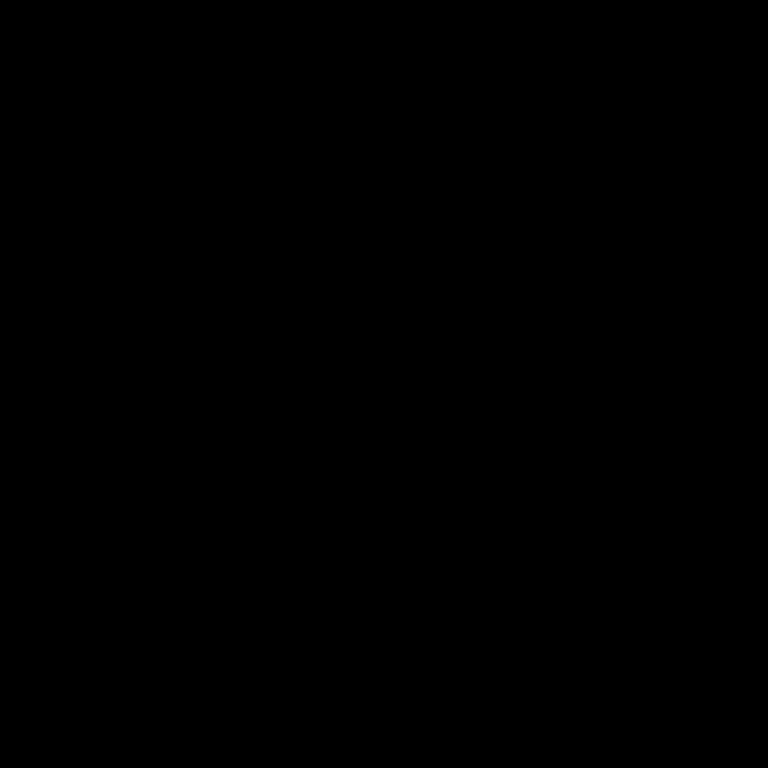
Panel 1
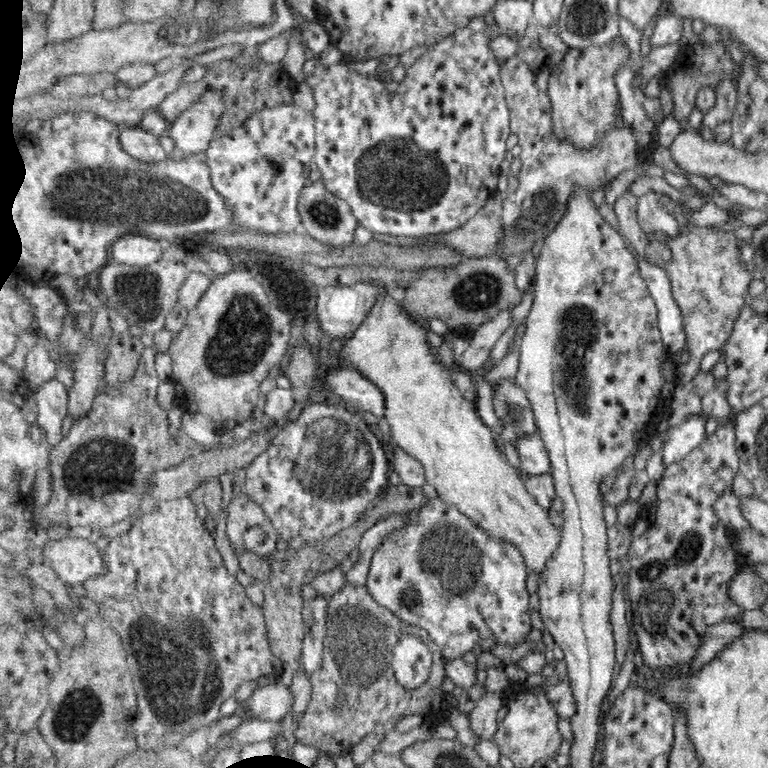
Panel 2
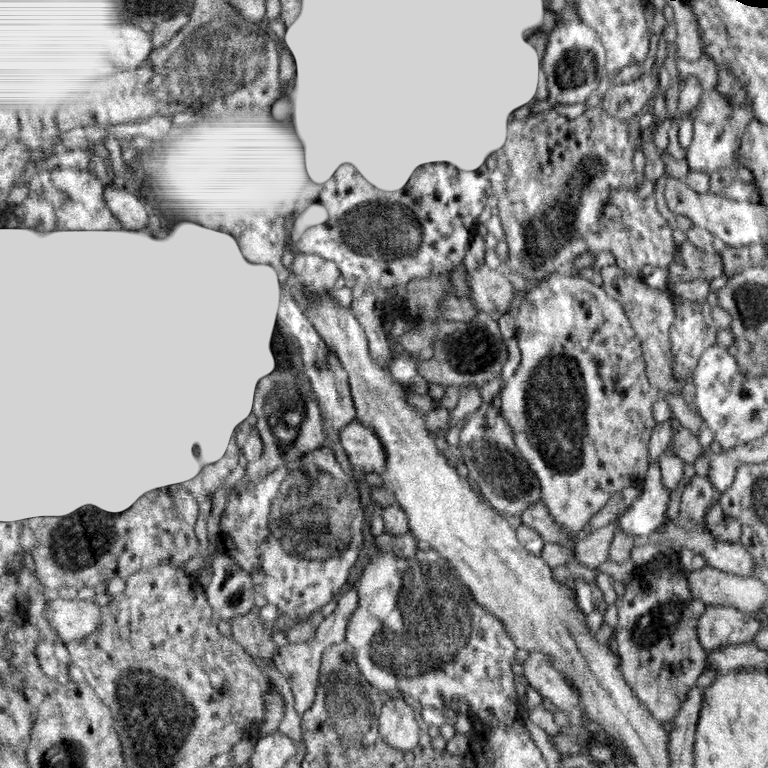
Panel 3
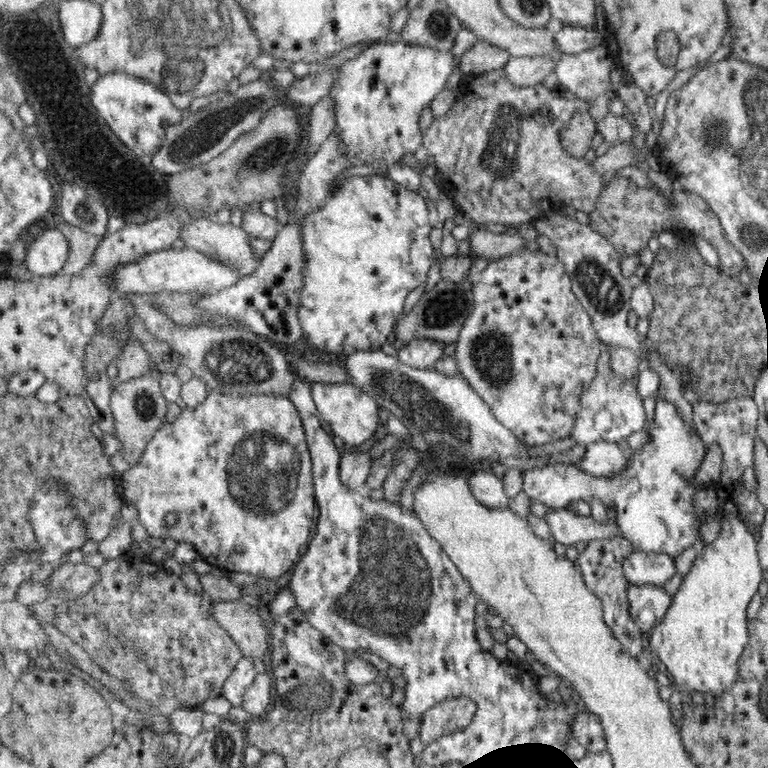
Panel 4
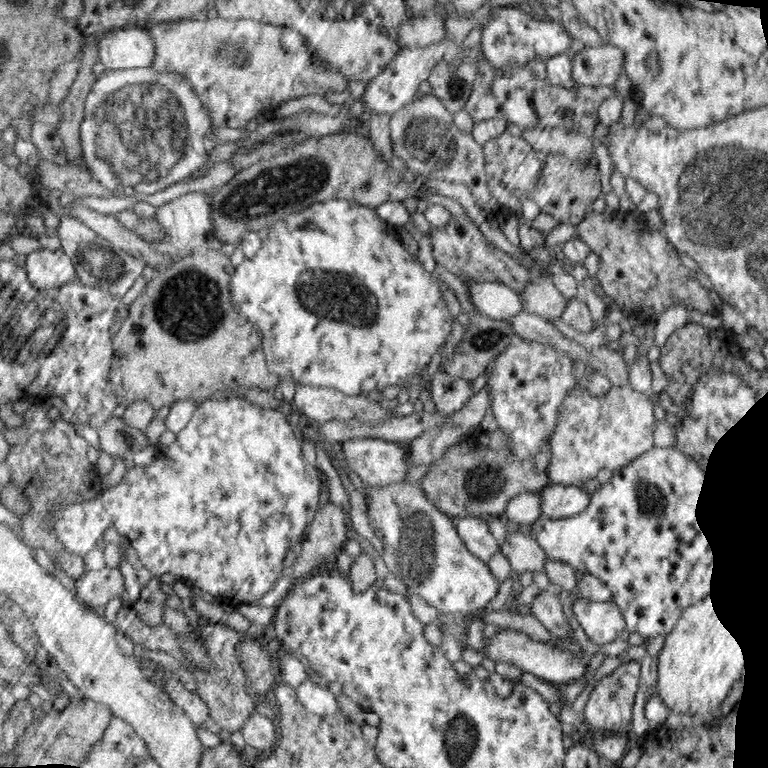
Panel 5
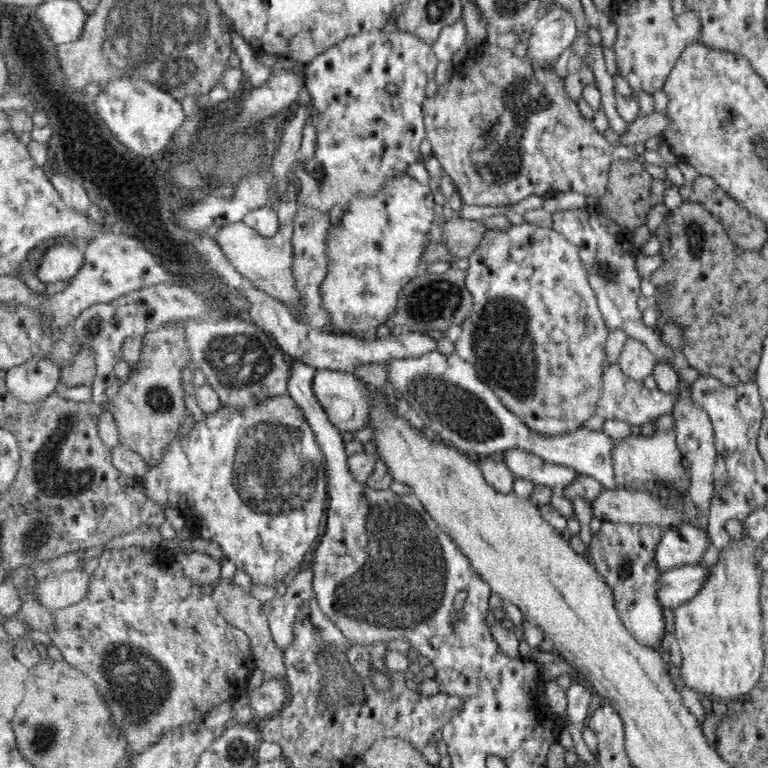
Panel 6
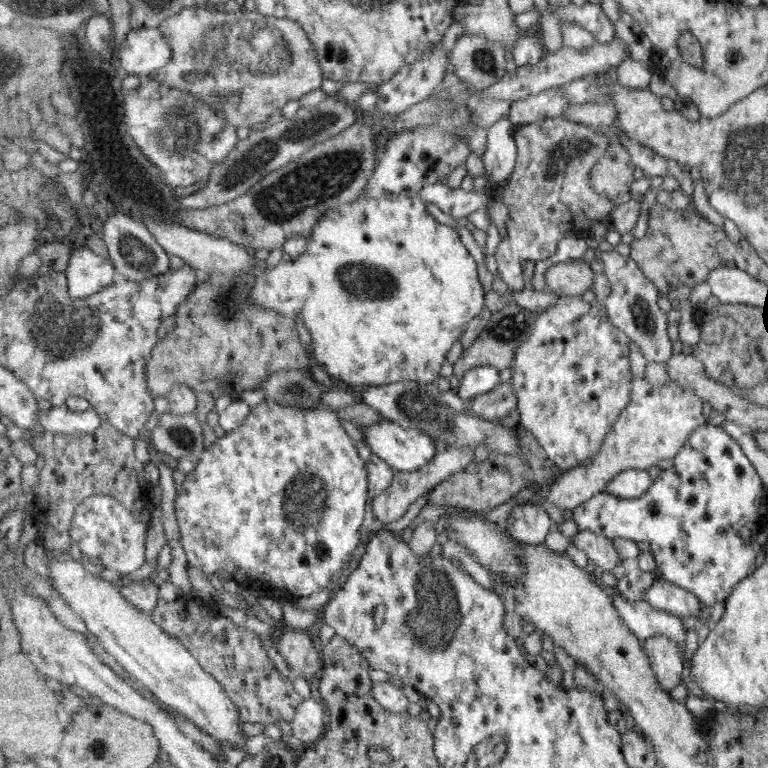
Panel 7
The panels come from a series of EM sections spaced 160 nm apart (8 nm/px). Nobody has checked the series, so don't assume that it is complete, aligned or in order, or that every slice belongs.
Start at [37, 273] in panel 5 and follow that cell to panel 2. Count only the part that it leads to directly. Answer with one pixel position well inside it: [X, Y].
[134, 250]

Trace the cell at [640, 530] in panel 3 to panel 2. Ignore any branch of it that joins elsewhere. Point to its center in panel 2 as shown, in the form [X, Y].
[678, 442]

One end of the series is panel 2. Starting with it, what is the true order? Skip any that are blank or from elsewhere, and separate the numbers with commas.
2, 3, 6, 4, 7, 5

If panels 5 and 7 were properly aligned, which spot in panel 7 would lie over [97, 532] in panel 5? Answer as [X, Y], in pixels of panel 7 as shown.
[148, 532]

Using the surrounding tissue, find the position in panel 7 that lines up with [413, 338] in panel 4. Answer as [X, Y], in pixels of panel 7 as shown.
[458, 367]

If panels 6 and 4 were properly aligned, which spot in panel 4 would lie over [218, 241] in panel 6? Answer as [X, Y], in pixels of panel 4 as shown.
[216, 244]

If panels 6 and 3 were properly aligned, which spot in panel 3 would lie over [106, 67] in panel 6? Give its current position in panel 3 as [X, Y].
[174, 99]

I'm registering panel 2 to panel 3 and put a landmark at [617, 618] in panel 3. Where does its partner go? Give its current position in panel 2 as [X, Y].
[629, 565]

